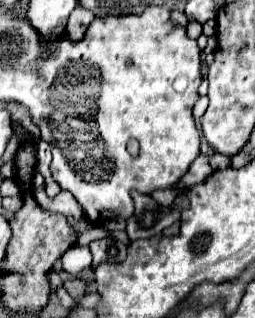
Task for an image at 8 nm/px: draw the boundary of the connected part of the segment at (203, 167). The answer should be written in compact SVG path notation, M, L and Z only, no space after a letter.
M198 155L198 157L194 159L190 171L188 171L180 181L182 181L186 187L192 187L192 185L196 185L196 183L206 181L210 175L212 175L212 167L210 167L210 163L208 163L208 157L206 157L206 155Z

